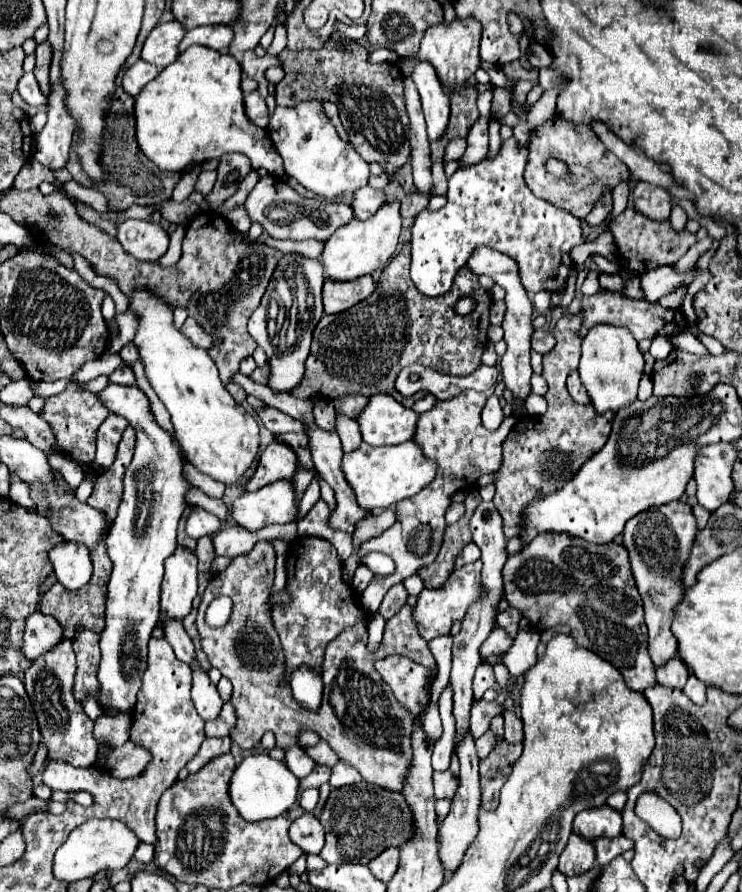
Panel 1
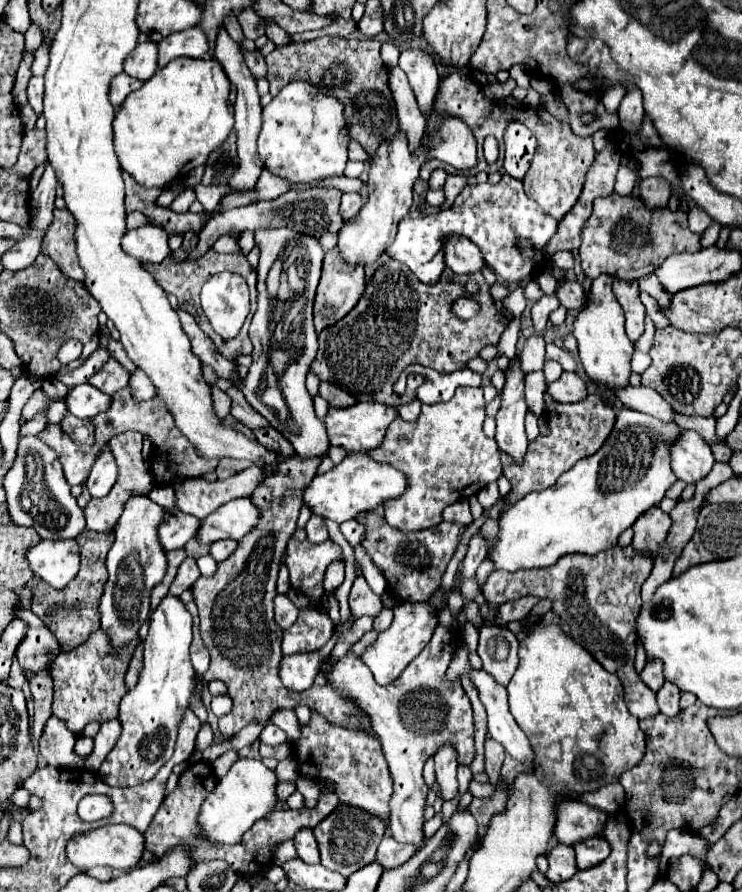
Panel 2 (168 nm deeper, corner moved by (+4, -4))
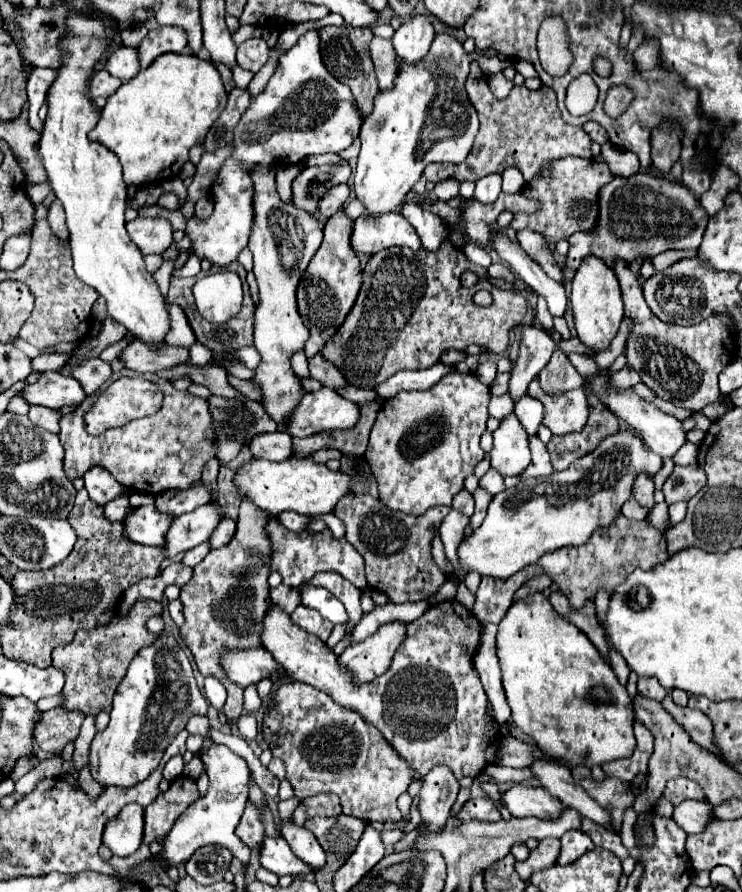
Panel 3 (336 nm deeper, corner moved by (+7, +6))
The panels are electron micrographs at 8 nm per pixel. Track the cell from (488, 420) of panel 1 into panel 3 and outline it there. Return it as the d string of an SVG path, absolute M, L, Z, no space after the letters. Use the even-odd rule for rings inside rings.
M483 360L483 362L479 364L479 368L475 370L475 376L477 376L485 386L491 386L491 384L493 384L495 374L497 374L495 360Z

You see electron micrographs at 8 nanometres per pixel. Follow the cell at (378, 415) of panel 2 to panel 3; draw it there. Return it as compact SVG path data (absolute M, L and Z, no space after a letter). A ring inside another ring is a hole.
M331 388L307 392L287 424L291 436L307 438L325 430L353 428L361 418L361 406L339 396Z

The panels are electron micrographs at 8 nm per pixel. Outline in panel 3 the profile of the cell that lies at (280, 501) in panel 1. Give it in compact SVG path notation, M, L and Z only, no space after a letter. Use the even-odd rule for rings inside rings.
M213 502L203 504L193 512L175 518L175 524L167 532L165 554L175 556L201 542L207 542L223 518L225 518L225 508Z

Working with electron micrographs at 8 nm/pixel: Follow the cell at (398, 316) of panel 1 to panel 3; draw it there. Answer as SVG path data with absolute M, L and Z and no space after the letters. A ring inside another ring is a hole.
M443 244L439 252L423 250L413 254L409 248L393 246L369 258L357 302L321 354L343 372L347 384L375 388L397 370L423 370L439 364L441 354L447 350L483 344L489 352L503 352L509 344L509 330L523 322L525 312L521 292L507 292L487 282L487 270L469 262L461 248ZM463 270L473 270L479 276L473 288L461 286L459 276ZM477 290L489 290L493 304L477 306L473 302Z

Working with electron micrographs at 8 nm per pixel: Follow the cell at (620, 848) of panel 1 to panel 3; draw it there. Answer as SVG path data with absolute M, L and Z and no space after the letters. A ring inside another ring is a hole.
M569 830L565 832L565 836L561 838L561 854L559 854L559 864L571 864L577 858L581 858L583 854L591 852L595 848L593 840L589 838L589 834L585 834L583 830Z

